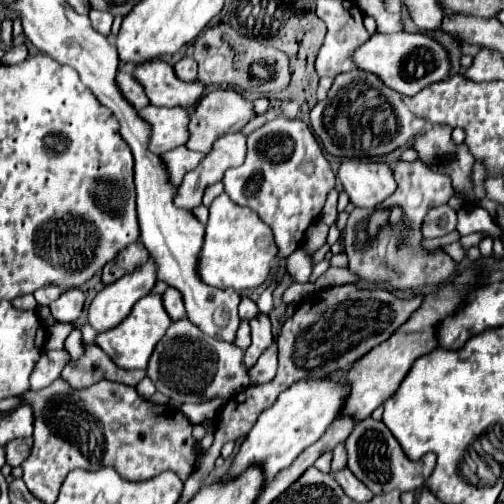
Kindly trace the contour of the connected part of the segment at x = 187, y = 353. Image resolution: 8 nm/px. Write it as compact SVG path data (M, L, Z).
M188 319L172 323L148 363L148 377L156 389L166 395L172 403L206 403L210 399L228 399L240 389L248 387L246 367L242 363L244 351L234 343L218 341L196 329Z

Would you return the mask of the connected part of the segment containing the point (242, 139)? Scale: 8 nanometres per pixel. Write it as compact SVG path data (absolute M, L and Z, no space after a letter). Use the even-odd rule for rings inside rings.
M228 135L220 137L216 145L212 147L212 153L196 167L188 177L184 177L178 195L176 205L184 209L194 209L202 203L204 189L208 185L214 185L222 181L224 171L236 165L242 165L246 157L246 135Z

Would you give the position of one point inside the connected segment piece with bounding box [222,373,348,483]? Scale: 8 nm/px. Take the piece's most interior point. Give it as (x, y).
(300, 418)

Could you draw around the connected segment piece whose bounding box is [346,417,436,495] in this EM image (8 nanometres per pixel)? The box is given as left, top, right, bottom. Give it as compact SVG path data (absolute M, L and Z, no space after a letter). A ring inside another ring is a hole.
M372 417L358 421L354 425L350 437L346 439L346 449L348 449L348 469L352 469L352 473L356 473L356 477L360 477L360 481L374 495L390 493L394 489L400 489L400 491L420 489L424 485L424 481L430 477L432 469L436 467L434 453L426 453L418 461L408 459L406 453L402 451L400 443L396 441L396 437L390 433L390 429L382 421L376 421Z

